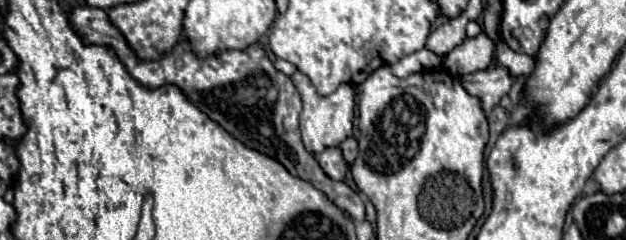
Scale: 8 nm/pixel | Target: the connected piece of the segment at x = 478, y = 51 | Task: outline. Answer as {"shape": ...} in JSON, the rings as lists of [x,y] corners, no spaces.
{"shape":[[[479,34],[475,38],[465,38],[445,56],[443,66],[449,70],[451,76],[463,76],[469,72],[485,70],[493,60],[493,50],[495,42],[485,34]]]}

